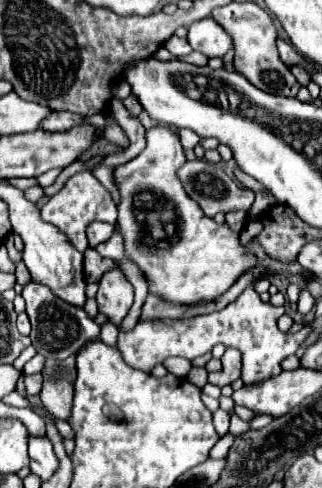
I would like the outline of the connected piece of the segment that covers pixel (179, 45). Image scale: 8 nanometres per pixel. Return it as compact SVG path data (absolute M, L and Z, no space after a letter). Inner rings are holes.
M173 36L171 40L167 40L167 42L165 42L165 48L167 48L175 58L183 58L185 54L191 52L191 46L187 44L187 40L185 40L185 38L177 38L177 36Z

